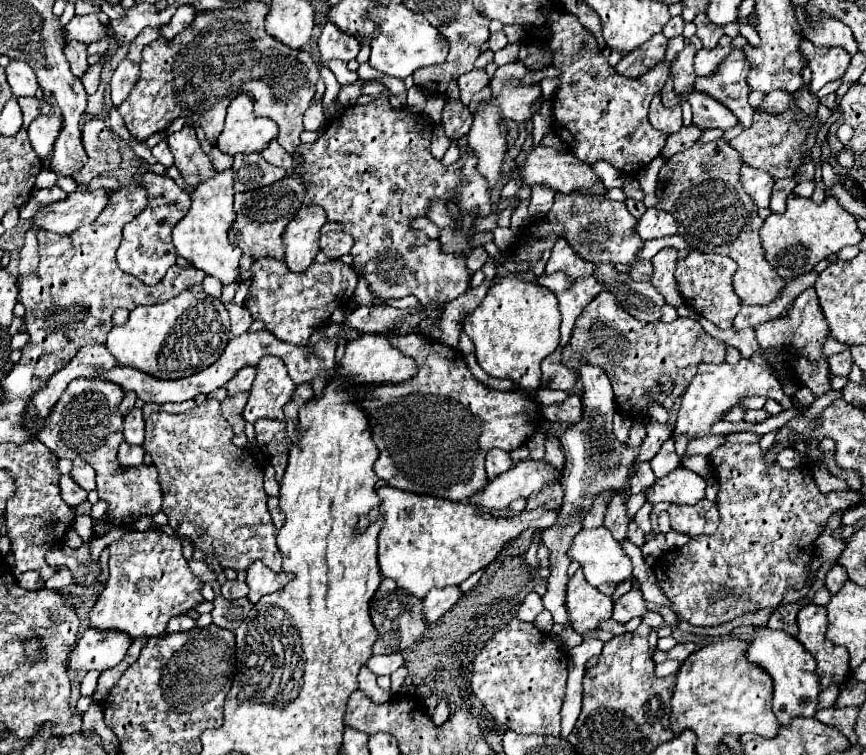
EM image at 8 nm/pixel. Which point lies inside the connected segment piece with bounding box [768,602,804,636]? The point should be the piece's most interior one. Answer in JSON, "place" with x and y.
{"place":[785,617]}

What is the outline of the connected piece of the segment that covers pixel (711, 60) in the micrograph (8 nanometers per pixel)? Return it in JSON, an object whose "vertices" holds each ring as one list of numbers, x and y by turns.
{"vertices":[[722,36,718,46,714,50,698,50,696,58,694,58,694,68,698,76,710,76,718,70,718,66,724,62,724,58,730,54,730,44,732,40,728,36]]}

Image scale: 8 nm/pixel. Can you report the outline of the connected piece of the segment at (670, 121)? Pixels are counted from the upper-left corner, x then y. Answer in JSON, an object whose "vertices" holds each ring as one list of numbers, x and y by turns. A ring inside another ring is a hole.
{"vertices":[[660,94,654,96,652,104,650,104,650,112,648,112,650,124,666,134,674,134,682,128,682,108,674,106,674,108,666,108,660,102]]}

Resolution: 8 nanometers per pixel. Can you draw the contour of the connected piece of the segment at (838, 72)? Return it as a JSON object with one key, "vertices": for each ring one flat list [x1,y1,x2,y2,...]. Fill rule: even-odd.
{"vertices":[[806,38,800,42,800,54,812,70,810,92,818,92,824,84,840,80,850,64,850,54,842,48,816,48]]}

